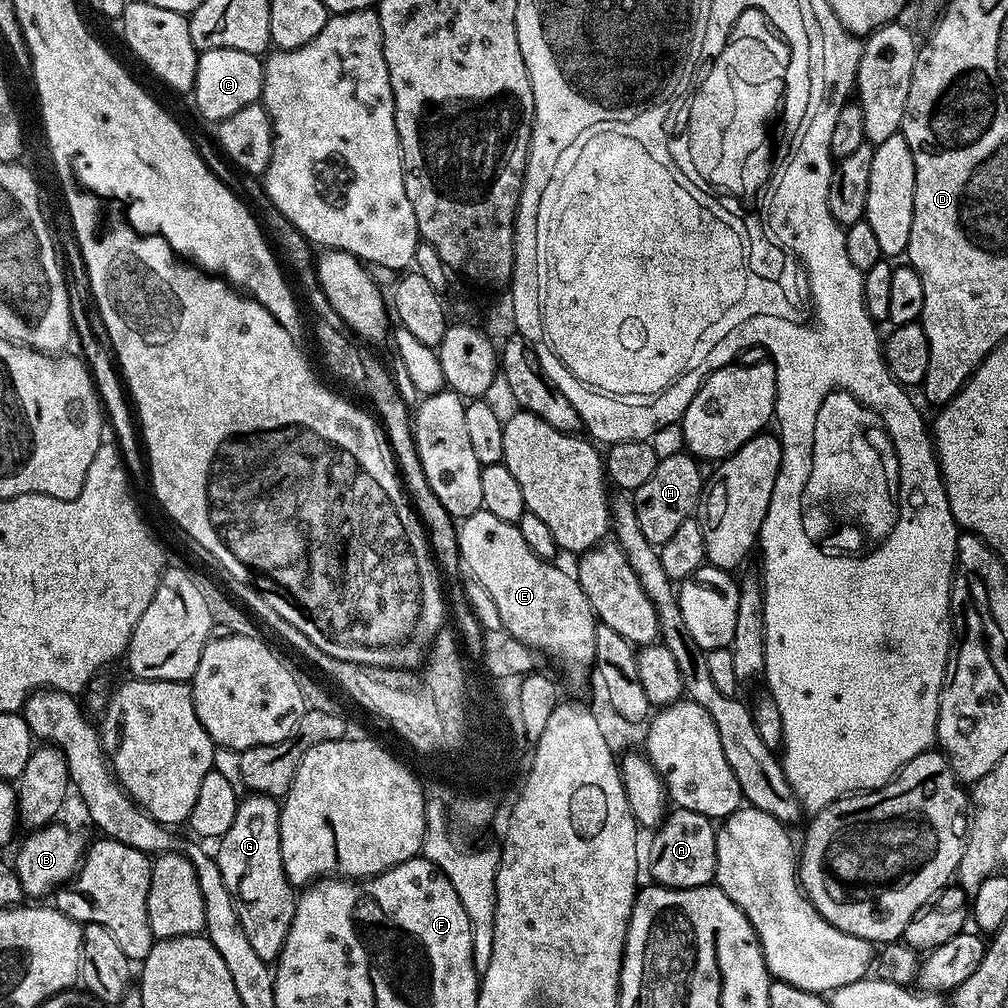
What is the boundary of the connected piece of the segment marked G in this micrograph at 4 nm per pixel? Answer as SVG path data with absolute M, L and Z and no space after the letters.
M245 795L238 806L238 814L234 814L234 826L230 826L230 830L226 830L226 834L220 837L218 847L220 849L214 852L216 865L218 870L222 870L222 882L226 882L226 890L230 890L234 898L242 930L246 930L246 938L250 938L250 946L254 946L258 958L275 962L280 957L286 936L290 934L298 899L297 889L286 878L286 870L282 866L280 804L270 796Z

